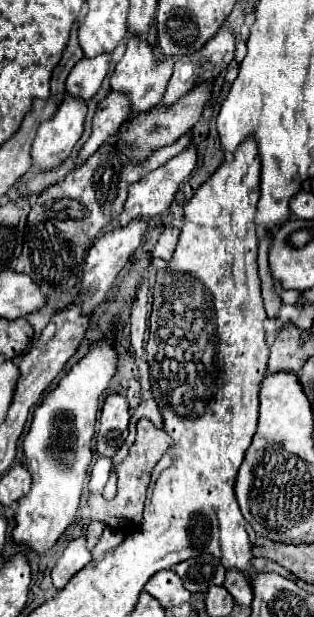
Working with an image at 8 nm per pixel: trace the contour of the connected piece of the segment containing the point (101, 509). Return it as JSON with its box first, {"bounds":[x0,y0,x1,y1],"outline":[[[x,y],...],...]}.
{"bounds":[88,419,174,533],"outline":[[[148,419],[138,421],[138,433],[136,441],[130,447],[128,457],[124,459],[122,465],[118,465],[118,495],[112,501],[106,501],[102,495],[90,495],[88,505],[90,505],[90,517],[94,521],[104,521],[108,527],[122,531],[122,533],[132,533],[134,529],[140,527],[142,523],[142,511],[144,511],[144,501],[146,501],[146,489],[150,483],[150,471],[154,465],[162,459],[162,455],[174,445],[170,435],[164,429],[158,429],[152,425]]]}

